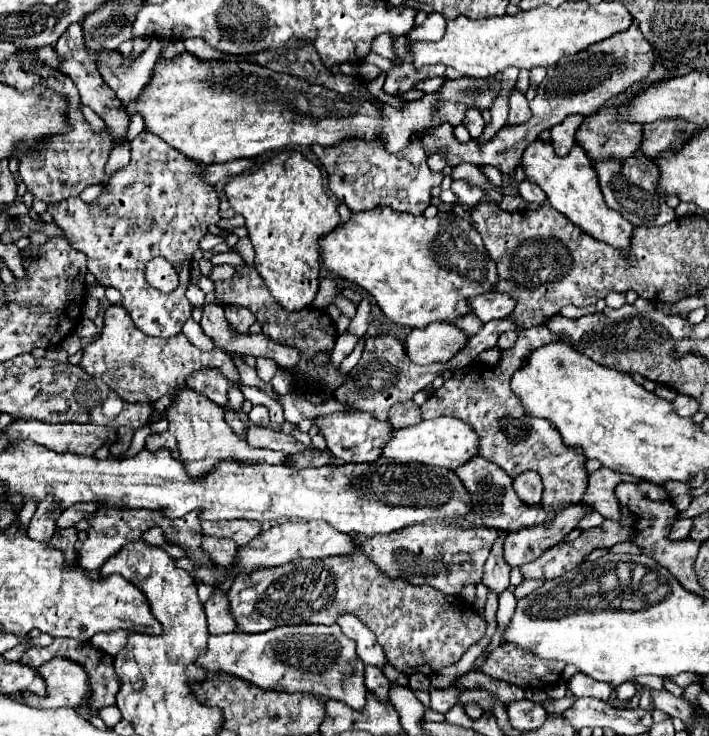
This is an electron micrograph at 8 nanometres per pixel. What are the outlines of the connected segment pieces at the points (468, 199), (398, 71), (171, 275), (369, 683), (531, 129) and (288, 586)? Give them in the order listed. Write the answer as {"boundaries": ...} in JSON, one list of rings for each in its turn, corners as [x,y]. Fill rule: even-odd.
{"boundaries":[[[[454,180],[452,182],[452,192],[458,196],[460,204],[466,206],[466,208],[474,208],[476,204],[482,202],[482,196],[484,196],[478,186],[470,186],[464,180]]],[[[394,66],[388,70],[388,78],[384,84],[386,94],[402,94],[412,90],[420,80],[442,76],[442,66],[426,66],[424,70],[416,72],[412,66]]],[[[152,258],[148,264],[146,264],[146,280],[152,288],[168,294],[172,292],[176,286],[178,286],[178,276],[176,276],[176,270],[172,268],[172,264],[164,258]]],[[[366,666],[366,670],[364,670],[364,682],[366,682],[366,688],[368,688],[370,692],[374,692],[380,700],[388,700],[390,682],[388,682],[388,678],[382,674],[380,668]]],[[[634,22],[630,28],[618,32],[616,36],[610,36],[608,40],[602,40],[600,44],[592,44],[592,48],[586,48],[584,52],[578,52],[576,56],[568,56],[556,62],[552,68],[548,68],[548,74],[542,80],[536,92],[536,98],[530,102],[532,118],[528,122],[502,128],[480,150],[474,140],[470,140],[468,144],[460,144],[452,134],[454,128],[448,124],[440,124],[440,128],[432,128],[432,132],[424,132],[422,140],[424,140],[426,152],[434,154],[436,150],[446,146],[450,166],[458,166],[460,162],[472,162],[478,166],[490,164],[490,166],[496,166],[502,174],[512,174],[516,166],[520,164],[524,148],[532,140],[536,140],[542,130],[548,130],[560,124],[570,114],[582,114],[582,116],[594,114],[608,100],[624,94],[632,86],[642,84],[646,76],[654,70],[654,66],[656,66],[656,54],[652,52],[640,28],[636,28],[636,22]],[[494,154],[497,154],[496,158]],[[499,156],[500,158],[497,158]]],[[[364,554],[328,556],[320,560],[294,560],[280,568],[260,568],[250,576],[240,576],[228,590],[230,612],[240,632],[266,632],[282,624],[334,624],[340,612],[356,614],[378,638],[386,660],[404,674],[434,674],[456,664],[462,654],[486,634],[486,620],[462,596],[448,596],[430,586],[412,586],[404,580],[392,580],[372,564]]]]}

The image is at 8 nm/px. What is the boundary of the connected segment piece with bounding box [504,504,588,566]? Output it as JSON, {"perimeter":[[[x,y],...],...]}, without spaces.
{"perimeter":[[[572,504],[564,508],[552,524],[538,524],[522,528],[520,532],[508,534],[504,542],[504,558],[510,566],[522,566],[538,558],[544,550],[558,544],[564,534],[574,530],[584,516],[588,506]]]}

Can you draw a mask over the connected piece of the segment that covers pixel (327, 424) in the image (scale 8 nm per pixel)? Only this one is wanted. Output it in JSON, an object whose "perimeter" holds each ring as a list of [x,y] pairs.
{"perimeter":[[[338,412],[328,416],[318,416],[314,418],[314,426],[318,426],[320,434],[328,442],[328,450],[340,462],[374,462],[380,456],[384,444],[388,442],[392,430],[392,424],[374,420],[370,412],[354,412],[354,414]]]}

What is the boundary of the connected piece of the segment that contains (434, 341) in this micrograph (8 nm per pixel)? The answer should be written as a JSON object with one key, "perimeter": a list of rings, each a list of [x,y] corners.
{"perimeter":[[[436,322],[428,324],[428,328],[414,328],[404,346],[406,354],[416,364],[434,364],[448,362],[460,348],[464,348],[468,336],[454,328],[452,324]]]}

